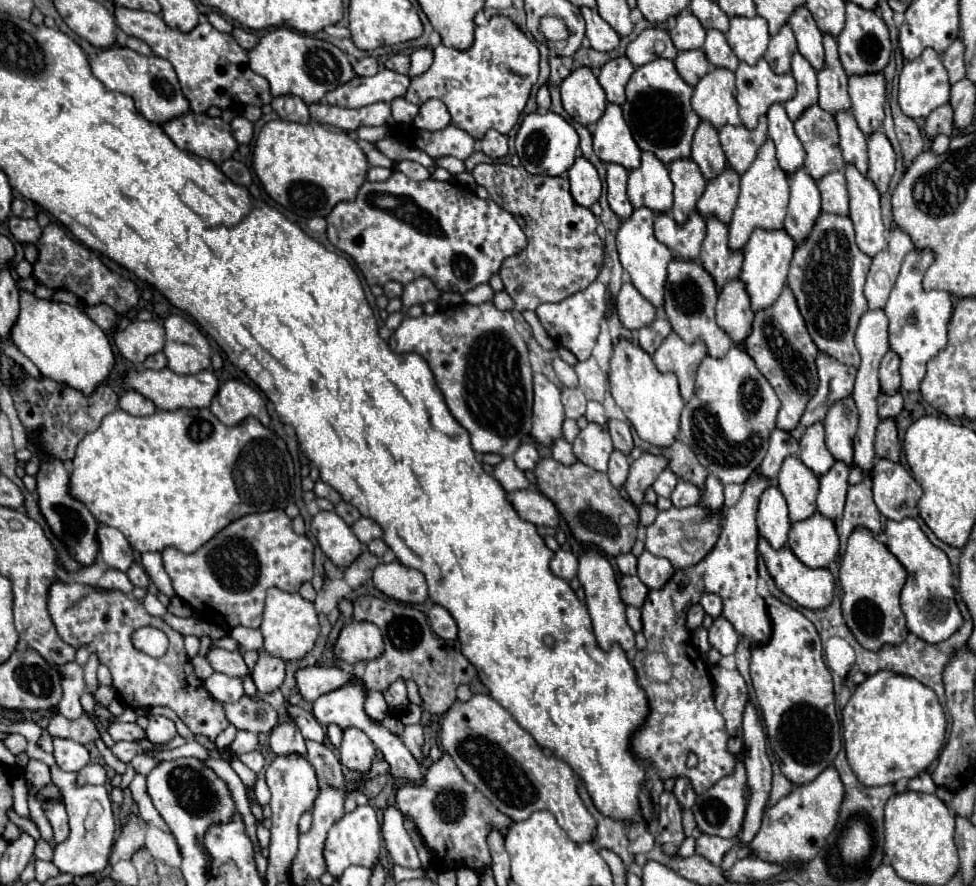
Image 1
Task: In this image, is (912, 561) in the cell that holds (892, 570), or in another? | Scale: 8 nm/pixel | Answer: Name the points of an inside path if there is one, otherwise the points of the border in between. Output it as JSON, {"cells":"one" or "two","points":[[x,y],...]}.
{"cells":"two","points":[[885,544],[888,550],[898,558],[900,564],[904,566],[907,572],[907,580],[900,594],[900,604],[906,619],[907,632]]}

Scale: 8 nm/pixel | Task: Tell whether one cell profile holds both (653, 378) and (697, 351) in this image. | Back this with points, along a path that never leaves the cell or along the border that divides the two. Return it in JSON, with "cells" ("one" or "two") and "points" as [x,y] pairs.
{"cells":"two","points":[[651,355],[656,368],[660,372],[674,372],[677,376],[680,394],[685,401]]}

